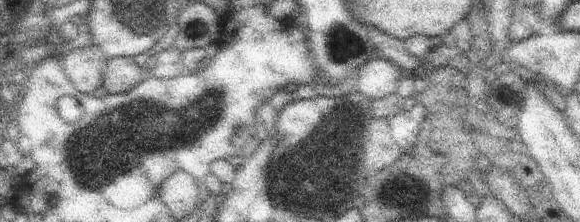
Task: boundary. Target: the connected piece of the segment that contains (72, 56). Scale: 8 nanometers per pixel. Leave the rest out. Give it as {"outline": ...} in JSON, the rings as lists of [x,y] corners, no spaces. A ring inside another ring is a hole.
{"outline":[[[89,42],[83,48],[65,48],[63,70],[79,92],[91,96],[93,90],[103,86],[107,62],[109,56]]]}

